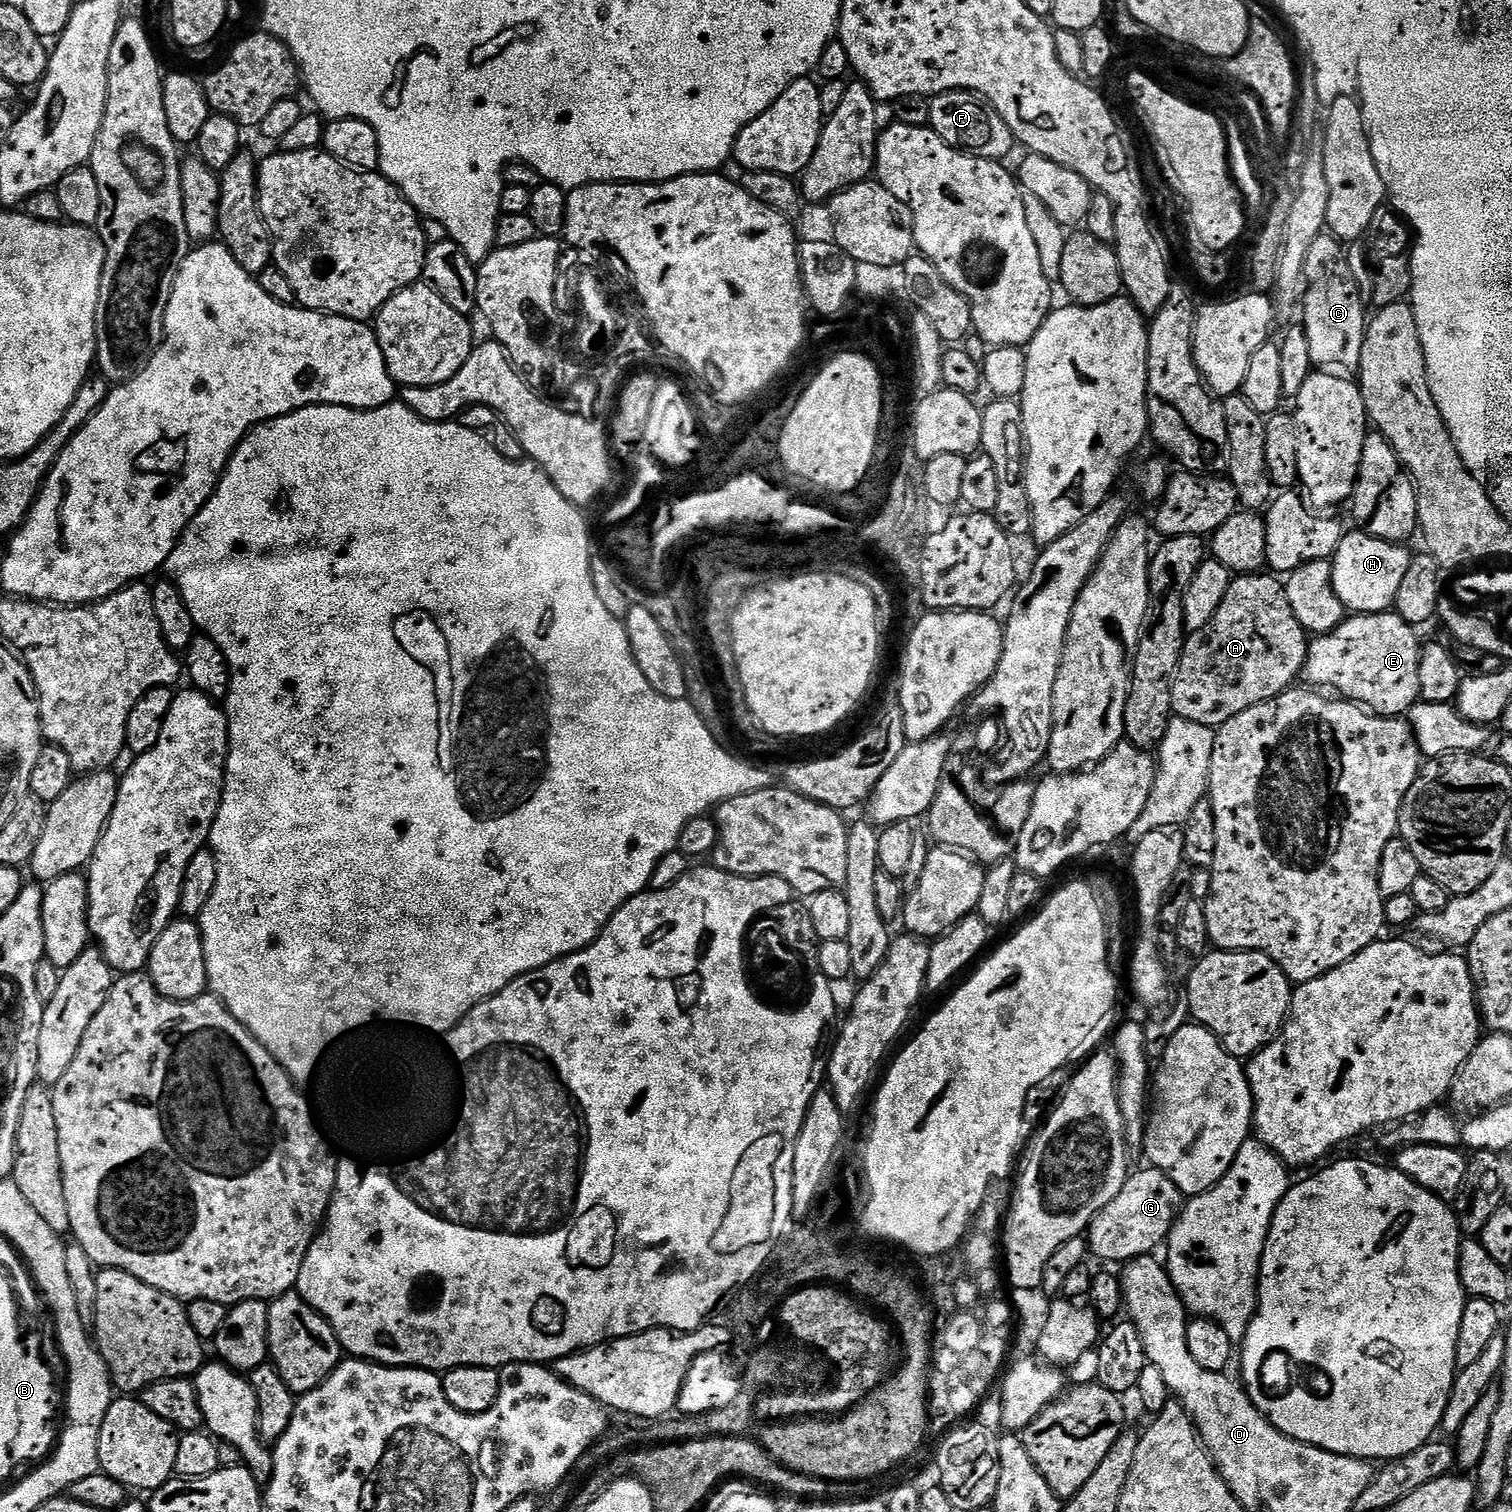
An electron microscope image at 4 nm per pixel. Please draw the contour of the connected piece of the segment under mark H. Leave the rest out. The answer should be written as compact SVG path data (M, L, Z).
M1359 530L1345 531L1330 561L1334 594L1341 600L1344 609L1361 616L1389 611L1398 598L1406 570L1410 570L1413 553L1406 549Z

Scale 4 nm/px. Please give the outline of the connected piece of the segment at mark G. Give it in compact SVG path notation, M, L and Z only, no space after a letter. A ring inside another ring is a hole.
M1144 1166L1141 1172L1133 1171L1122 1190L1118 1190L1114 1202L1110 1202L1110 1206L1092 1219L1086 1233L1091 1255L1100 1260L1113 1260L1120 1265L1140 1256L1153 1255L1157 1251L1155 1248L1167 1241L1185 1203L1184 1193L1158 1169Z

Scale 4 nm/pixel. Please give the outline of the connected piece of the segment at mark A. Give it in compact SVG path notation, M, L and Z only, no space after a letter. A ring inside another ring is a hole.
M1237 575L1230 590L1226 590L1226 598L1222 598L1222 606L1218 606L1218 614L1214 614L1205 628L1185 639L1176 674L1172 678L1172 710L1176 716L1186 718L1186 722L1221 728L1230 722L1230 718L1242 714L1242 710L1250 710L1250 706L1281 696L1301 679L1308 657L1309 633L1299 624L1290 608L1285 585L1275 575L1264 575Z

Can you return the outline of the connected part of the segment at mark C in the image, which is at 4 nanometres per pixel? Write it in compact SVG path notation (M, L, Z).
M1331 234L1314 238L1310 245L1310 250L1306 253L1304 271L1306 287L1302 301L1302 326L1306 330L1306 339L1310 341L1310 358L1313 365L1331 366L1336 370L1356 370L1359 369L1362 358L1366 300L1362 295L1361 285L1359 288L1352 277L1352 268L1348 265L1344 248L1345 245Z

